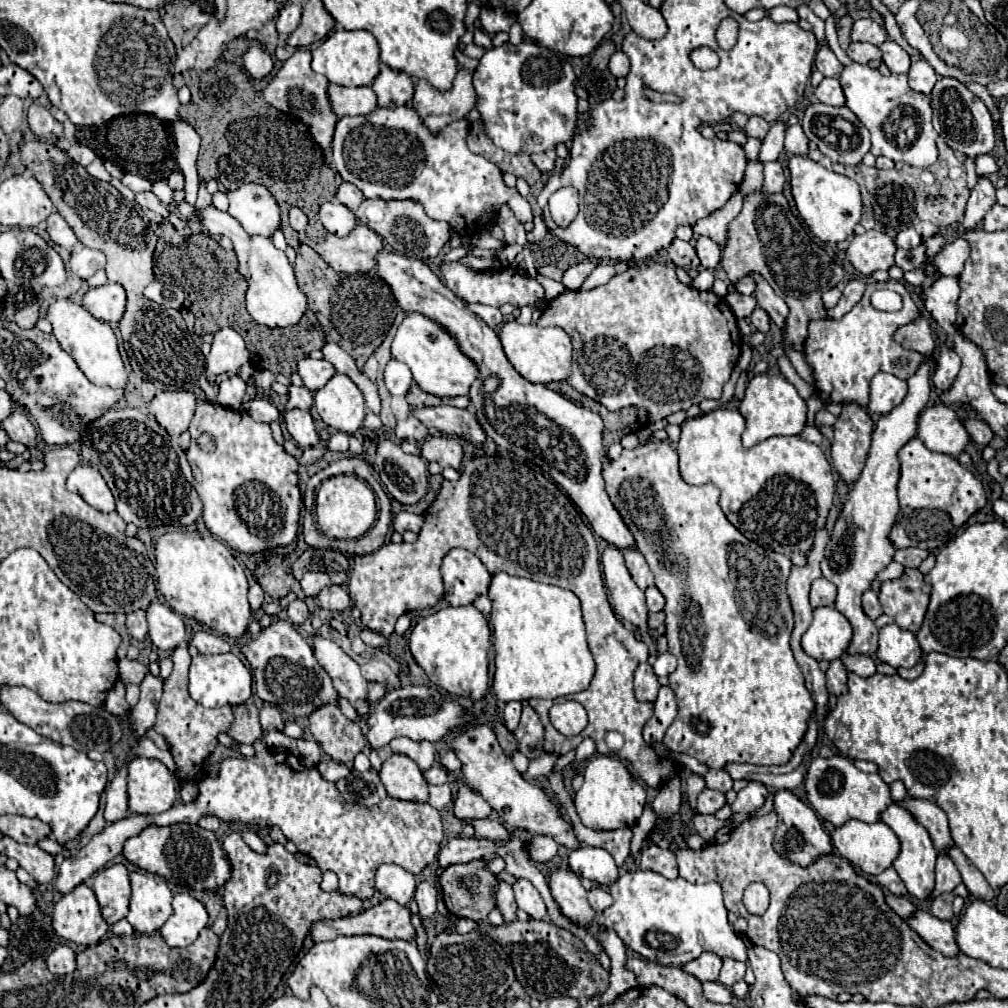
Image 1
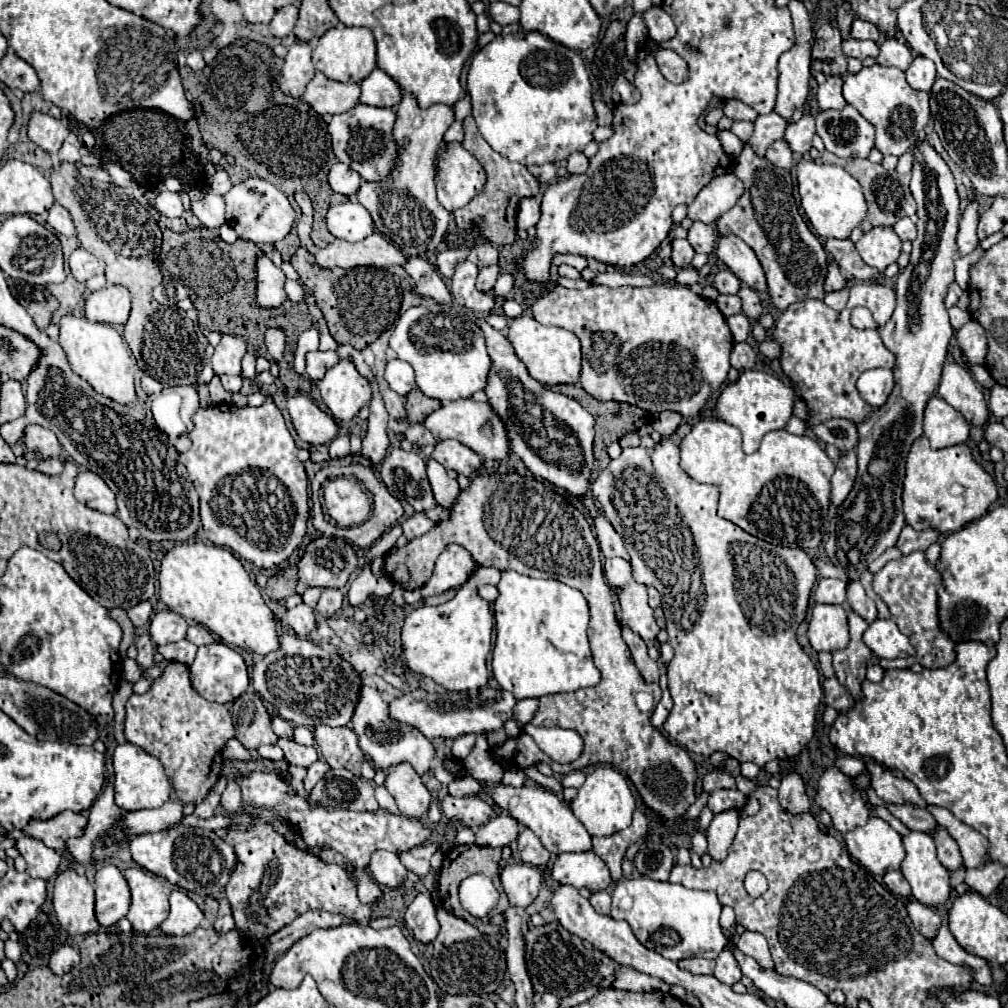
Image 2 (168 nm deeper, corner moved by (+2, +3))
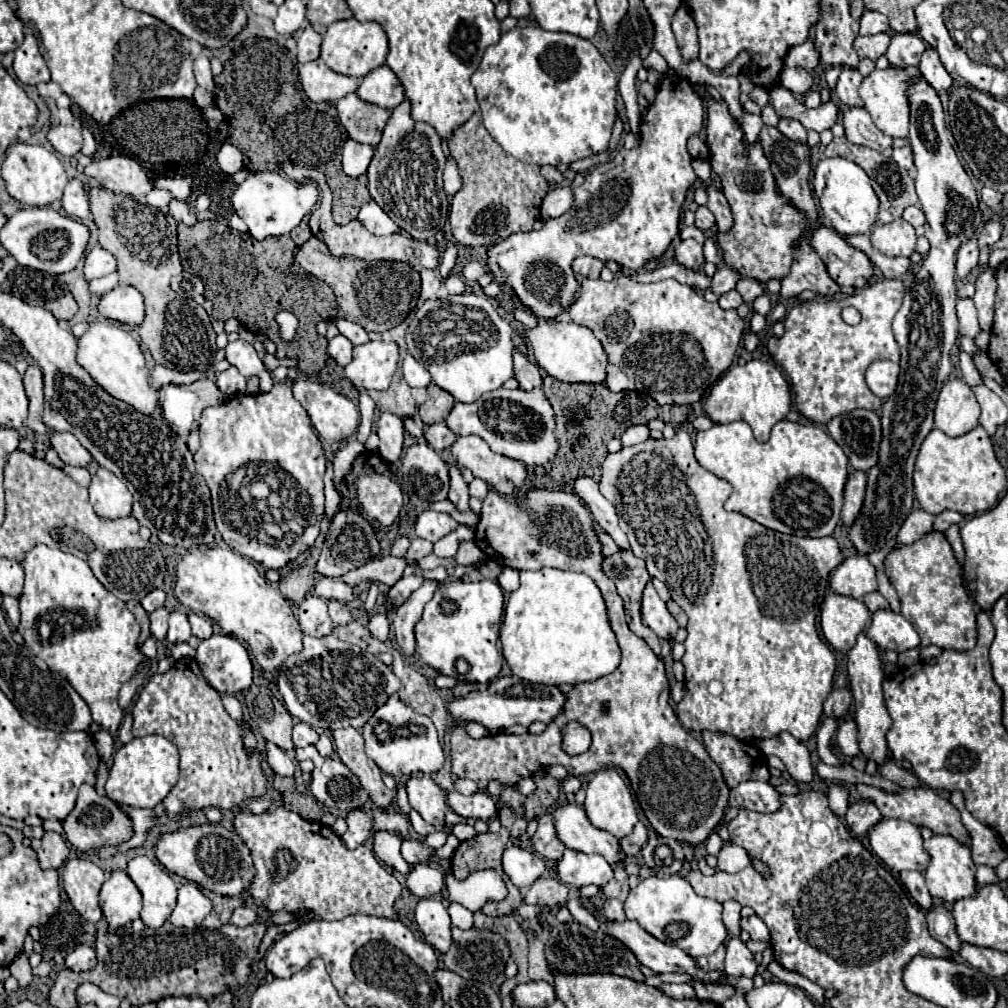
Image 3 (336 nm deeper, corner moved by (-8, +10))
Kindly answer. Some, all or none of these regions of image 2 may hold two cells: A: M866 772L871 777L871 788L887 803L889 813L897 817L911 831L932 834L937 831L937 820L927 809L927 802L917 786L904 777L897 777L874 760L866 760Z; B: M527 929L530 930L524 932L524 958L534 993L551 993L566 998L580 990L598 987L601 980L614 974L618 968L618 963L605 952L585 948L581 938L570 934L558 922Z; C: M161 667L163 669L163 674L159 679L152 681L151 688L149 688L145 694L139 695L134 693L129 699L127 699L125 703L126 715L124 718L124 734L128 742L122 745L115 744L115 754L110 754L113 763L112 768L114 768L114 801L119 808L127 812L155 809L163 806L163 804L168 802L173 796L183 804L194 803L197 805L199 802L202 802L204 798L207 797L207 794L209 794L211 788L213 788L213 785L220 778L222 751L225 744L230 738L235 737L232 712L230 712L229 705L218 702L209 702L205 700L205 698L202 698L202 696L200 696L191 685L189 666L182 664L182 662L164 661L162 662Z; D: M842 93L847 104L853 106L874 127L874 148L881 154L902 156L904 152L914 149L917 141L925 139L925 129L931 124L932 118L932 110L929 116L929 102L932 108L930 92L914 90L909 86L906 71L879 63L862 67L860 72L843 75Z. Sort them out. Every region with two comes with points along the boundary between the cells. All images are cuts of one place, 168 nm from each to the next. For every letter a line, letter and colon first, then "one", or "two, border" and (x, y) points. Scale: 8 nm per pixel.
A: two, border (887, 805), (890, 802), (911, 802), (926, 809)
B: one
C: two, border (128, 741), (142, 747), (160, 761), (172, 785), (173, 795)
D: one

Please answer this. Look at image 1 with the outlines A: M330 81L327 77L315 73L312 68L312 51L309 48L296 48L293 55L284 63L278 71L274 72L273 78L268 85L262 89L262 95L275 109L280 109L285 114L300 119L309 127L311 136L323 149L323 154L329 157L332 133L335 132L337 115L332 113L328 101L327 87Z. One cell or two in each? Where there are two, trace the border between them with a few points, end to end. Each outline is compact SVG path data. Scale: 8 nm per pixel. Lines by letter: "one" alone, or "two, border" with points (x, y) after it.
A: one

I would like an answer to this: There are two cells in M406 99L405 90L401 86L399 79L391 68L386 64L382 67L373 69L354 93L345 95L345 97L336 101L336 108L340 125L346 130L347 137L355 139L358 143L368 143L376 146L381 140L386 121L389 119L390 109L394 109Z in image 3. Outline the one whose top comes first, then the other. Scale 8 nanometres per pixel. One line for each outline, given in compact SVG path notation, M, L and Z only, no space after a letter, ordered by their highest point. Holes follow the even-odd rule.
M386 64L373 69L362 78L359 88L354 93L366 103L388 110L394 109L406 99L399 79Z
M355 93L336 101L336 108L340 125L346 130L348 138L371 146L379 144L390 110L366 103Z

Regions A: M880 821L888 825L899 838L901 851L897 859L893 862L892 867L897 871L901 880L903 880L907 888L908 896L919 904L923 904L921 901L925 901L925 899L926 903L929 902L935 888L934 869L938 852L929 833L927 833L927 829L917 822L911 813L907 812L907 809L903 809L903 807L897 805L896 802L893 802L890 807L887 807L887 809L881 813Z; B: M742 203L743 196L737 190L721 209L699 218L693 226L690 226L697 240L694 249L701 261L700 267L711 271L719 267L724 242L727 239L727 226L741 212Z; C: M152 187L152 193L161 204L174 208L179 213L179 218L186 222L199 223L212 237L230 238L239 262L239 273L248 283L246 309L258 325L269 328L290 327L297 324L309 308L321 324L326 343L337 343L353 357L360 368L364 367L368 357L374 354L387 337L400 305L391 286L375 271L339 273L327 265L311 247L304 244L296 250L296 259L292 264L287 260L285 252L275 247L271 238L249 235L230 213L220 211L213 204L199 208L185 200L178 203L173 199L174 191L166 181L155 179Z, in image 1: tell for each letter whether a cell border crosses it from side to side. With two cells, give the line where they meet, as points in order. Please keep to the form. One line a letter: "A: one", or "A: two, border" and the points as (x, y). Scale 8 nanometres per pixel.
A: one
B: two, border (696, 237), (698, 235), (708, 236), (722, 248)
C: two, border (293, 264), (296, 283), (306, 298), (308, 307)

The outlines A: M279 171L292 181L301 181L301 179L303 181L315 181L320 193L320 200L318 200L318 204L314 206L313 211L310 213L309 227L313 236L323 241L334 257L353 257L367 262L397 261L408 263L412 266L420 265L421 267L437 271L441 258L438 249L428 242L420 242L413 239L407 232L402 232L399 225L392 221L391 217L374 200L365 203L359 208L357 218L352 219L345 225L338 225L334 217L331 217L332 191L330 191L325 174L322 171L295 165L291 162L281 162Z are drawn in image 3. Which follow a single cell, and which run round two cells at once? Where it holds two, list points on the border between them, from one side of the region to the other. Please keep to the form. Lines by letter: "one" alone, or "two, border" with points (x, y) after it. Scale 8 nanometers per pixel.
A: two, border (357, 217), (374, 234), (389, 235), (401, 232)

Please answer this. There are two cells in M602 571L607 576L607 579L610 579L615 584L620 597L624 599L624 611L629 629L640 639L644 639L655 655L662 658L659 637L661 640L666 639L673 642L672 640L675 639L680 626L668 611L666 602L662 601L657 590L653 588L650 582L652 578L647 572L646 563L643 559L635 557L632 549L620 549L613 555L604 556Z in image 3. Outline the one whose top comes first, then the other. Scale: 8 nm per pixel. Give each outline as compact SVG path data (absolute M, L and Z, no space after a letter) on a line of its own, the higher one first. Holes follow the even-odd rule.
M620 549L613 555L604 556L602 571L610 579L624 599L624 611L629 629L644 639L655 655L661 656L659 636L643 624L642 598L645 586L652 580L643 559L635 557L632 549Z
M651 582L647 583L643 592L641 613L643 624L650 627L661 640L673 642L680 626Z

